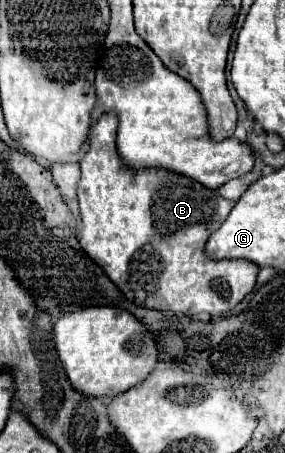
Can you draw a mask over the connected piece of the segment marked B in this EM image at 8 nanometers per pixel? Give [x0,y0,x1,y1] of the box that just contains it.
[76,113,260,315]

